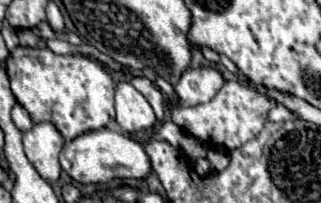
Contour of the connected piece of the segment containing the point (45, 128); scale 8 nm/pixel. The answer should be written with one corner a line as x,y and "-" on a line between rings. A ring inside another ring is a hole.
41,122
35,124
29,132
23,134
25,154
35,166
35,170
53,186
59,180
61,164
59,160
51,160
51,124

